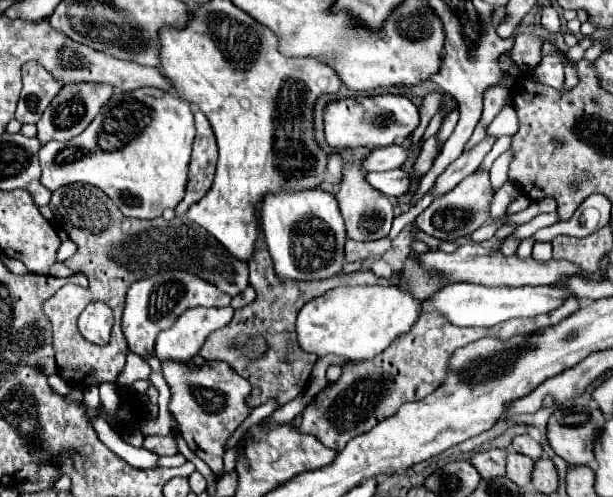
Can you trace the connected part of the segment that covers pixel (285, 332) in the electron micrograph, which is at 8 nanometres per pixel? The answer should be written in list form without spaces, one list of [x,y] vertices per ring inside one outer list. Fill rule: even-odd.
[[[259,249],[253,255],[253,259],[249,261],[249,283],[257,291],[257,301],[253,301],[251,305],[247,305],[243,309],[237,309],[233,319],[223,329],[217,329],[215,333],[211,333],[211,337],[207,337],[199,355],[203,359],[219,359],[219,361],[231,363],[231,367],[251,383],[251,397],[247,399],[247,405],[251,405],[251,409],[255,409],[255,407],[263,405],[265,401],[269,401],[271,397],[275,397],[279,401],[279,405],[285,405],[287,401],[295,399],[305,389],[305,381],[309,381],[309,375],[311,375],[311,369],[313,369],[317,357],[311,357],[311,353],[303,353],[303,349],[299,349],[299,341],[295,341],[295,317],[307,301],[321,297],[329,289],[345,287],[345,285],[391,285],[391,283],[399,285],[401,273],[393,273],[389,279],[385,279],[385,277],[377,277],[373,271],[357,271],[357,273],[349,273],[349,275],[339,273],[339,275],[335,275],[331,279],[323,279],[323,281],[281,283],[273,271],[273,261],[271,261],[267,249]],[[237,335],[263,335],[267,339],[269,351],[261,359],[249,361],[241,353],[237,353],[229,347],[231,339]]]

